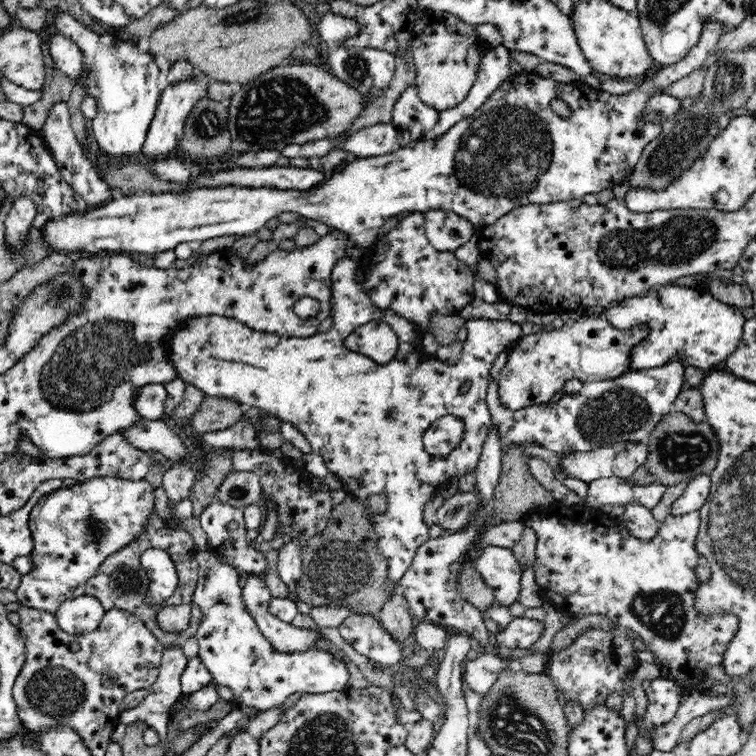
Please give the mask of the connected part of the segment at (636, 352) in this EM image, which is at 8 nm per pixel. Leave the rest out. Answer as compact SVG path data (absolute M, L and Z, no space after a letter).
M665 285L646 296L619 303L602 315L614 329L630 330L641 325L649 329L648 336L631 348L631 370L658 368L672 358L679 358L684 366L694 366L707 373L724 362L742 340L746 320L742 309L723 305L701 286Z

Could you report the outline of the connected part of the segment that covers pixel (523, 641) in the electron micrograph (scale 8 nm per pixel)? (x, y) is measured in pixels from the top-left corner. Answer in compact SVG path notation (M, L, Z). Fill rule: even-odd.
M513 617L503 630L493 634L491 643L500 648L527 649L543 632L544 623L526 617Z

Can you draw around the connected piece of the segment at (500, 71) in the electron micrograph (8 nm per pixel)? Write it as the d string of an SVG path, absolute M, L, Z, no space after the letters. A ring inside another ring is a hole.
M500 45L491 48L482 56L482 62L478 67L476 82L468 92L468 96L452 109L441 111L438 122L432 130L425 132L420 139L435 139L442 136L452 125L461 123L467 116L470 116L477 108L488 100L489 96L506 80L510 75L511 51Z

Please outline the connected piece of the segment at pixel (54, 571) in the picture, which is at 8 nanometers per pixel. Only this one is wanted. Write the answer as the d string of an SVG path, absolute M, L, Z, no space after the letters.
M105 476L77 482L71 486L62 485L43 496L29 516L34 539L34 548L29 554L33 567L28 574L21 575L21 582L15 590L19 604L54 615L64 601L84 595L86 582L96 574L102 562L120 548L138 540L140 534L149 526L148 516L155 508L154 490L155 486L145 478L135 481Z

